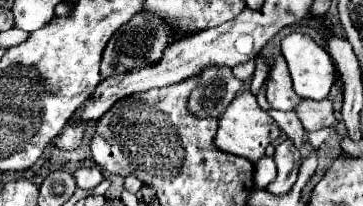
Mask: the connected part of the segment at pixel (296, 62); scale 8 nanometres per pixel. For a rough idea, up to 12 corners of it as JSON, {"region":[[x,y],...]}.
{"region":[[289,33],[281,53],[293,91],[325,99],[335,63],[311,35]]}

